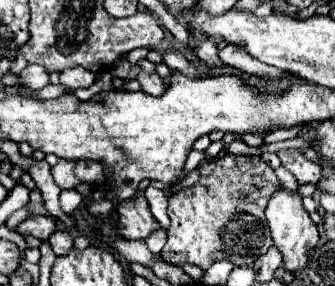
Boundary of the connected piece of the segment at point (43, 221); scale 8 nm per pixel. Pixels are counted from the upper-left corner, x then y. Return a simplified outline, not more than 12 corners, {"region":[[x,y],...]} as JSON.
{"region":[[28,216],[16,226],[22,236],[46,242],[56,230],[54,216]]}

